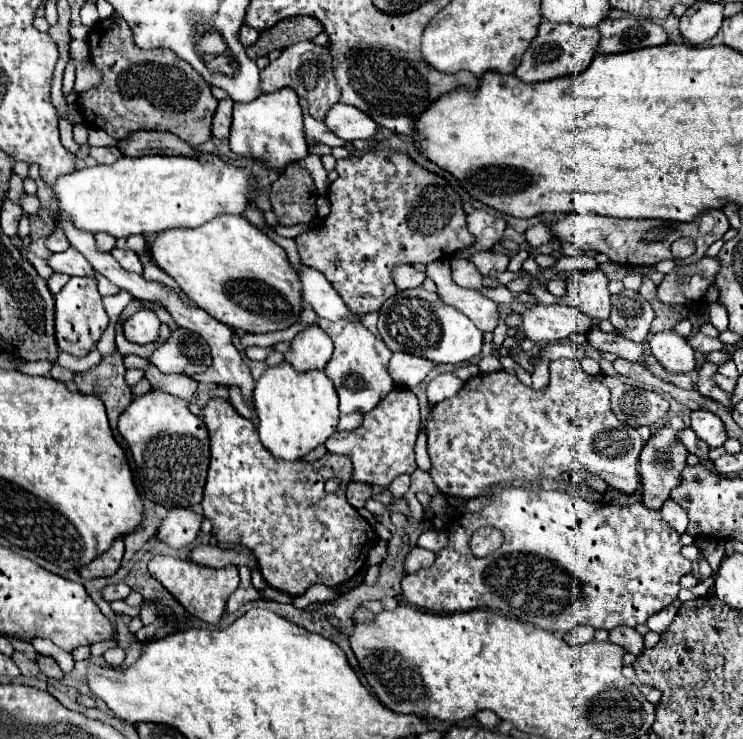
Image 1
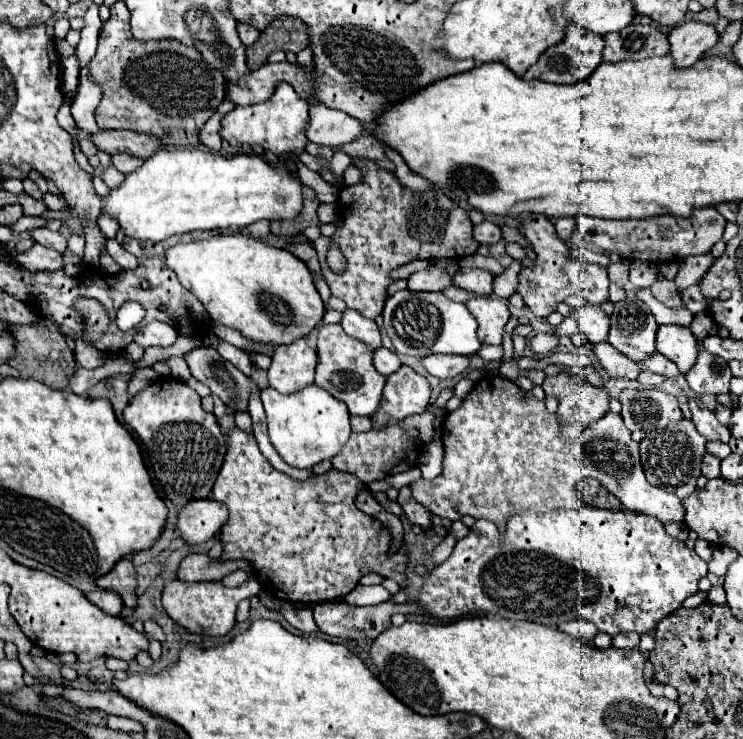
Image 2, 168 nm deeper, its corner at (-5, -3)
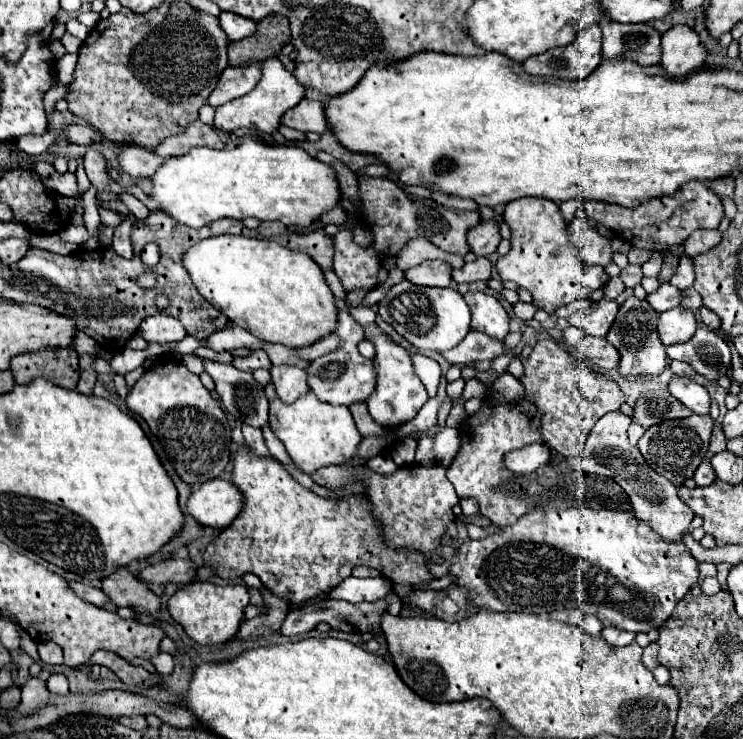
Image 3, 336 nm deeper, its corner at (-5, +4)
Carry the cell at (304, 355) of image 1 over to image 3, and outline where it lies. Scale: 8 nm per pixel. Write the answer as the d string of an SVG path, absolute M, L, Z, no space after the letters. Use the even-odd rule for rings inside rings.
M293 364L273 366L271 368L271 378L273 378L273 386L277 390L277 396L285 402L293 402L309 390L307 370L303 370L299 366L293 366Z

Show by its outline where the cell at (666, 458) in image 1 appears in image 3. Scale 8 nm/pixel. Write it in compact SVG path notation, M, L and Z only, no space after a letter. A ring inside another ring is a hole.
M689 416L681 420L669 420L665 424L655 424L645 430L641 436L637 448L641 450L645 462L655 470L661 472L673 486L683 486L685 480L693 478L697 466L703 462L709 438L713 430L713 420L711 416Z

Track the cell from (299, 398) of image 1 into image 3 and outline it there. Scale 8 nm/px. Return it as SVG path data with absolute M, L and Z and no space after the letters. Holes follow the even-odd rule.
M311 390L305 392L305 396L299 396L293 404L285 404L277 400L277 396L269 400L269 426L285 444L291 460L303 472L313 472L327 464L341 464L351 460L357 444L361 442L361 434L351 418L349 408L325 404L323 400L317 400Z

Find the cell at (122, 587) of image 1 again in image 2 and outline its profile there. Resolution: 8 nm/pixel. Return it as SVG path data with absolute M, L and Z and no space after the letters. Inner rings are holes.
M97 589L97 591L87 591L85 597L97 605L99 609L103 609L109 615L119 615L119 611L123 609L121 597L117 597L117 593L113 591L105 591L105 589Z

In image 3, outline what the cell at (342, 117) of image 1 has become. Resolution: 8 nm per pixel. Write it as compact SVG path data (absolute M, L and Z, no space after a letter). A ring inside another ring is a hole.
M301 100L295 108L285 112L283 124L301 132L317 132L323 134L329 130L329 122L325 116L325 104L319 100Z

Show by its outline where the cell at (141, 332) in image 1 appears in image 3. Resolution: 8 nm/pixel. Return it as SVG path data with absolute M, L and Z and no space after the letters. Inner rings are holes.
M157 312L155 316L147 316L141 326L139 334L151 344L151 342L177 342L187 336L185 328L167 312Z

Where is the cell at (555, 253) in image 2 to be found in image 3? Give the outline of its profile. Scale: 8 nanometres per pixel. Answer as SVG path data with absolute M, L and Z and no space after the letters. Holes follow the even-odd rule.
M519 198L505 206L503 220L511 228L511 252L497 260L497 272L503 282L513 282L519 288L527 288L535 306L553 314L559 306L567 306L577 298L587 298L599 290L609 278L599 266L585 266L573 254L567 224L559 212L559 206L545 198Z

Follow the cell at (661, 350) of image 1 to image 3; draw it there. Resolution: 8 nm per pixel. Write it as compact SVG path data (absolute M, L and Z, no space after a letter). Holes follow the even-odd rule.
M683 306L663 312L659 316L659 324L657 324L659 338L665 346L683 344L685 340L689 340L693 336L695 328L697 328L697 322L695 322L693 312Z

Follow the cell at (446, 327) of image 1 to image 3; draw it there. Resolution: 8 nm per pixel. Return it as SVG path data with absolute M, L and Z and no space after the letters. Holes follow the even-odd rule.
M403 280L395 284L379 302L379 314L417 350L449 350L471 330L471 310L455 288L415 286L409 280Z

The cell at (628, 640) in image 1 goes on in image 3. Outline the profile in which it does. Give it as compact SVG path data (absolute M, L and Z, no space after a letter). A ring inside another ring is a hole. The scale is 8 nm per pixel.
M603 628L603 638L613 646L627 646L635 642L635 632L625 632L619 628Z

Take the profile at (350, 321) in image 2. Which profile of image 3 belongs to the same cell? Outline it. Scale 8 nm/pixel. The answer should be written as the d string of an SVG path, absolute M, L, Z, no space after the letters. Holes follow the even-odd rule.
M369 324L363 330L365 330L365 338L369 338L377 350L377 356L373 360L377 368L377 386L367 400L369 414L377 424L383 424L383 428L395 428L395 426L407 424L417 416L421 406L429 400L423 382L419 380L419 376L415 376L411 354L403 346L395 344L379 326Z

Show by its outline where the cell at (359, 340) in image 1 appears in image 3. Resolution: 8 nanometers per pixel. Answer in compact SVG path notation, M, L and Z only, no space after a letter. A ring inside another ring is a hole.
M341 310L337 316L335 334L341 340L341 346L335 352L329 352L317 360L313 360L307 368L309 372L309 386L317 394L319 400L329 404L345 404L351 406L355 402L367 402L369 394L373 394L377 384L377 370L373 360L367 360L359 354L357 344L363 340L363 328L351 318L347 310Z

